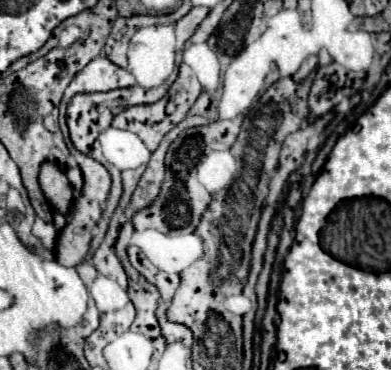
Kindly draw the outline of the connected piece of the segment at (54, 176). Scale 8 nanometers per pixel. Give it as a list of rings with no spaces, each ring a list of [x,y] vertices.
[[[45,161],[45,165],[41,165],[39,185],[51,207],[61,215],[67,215],[73,205],[73,189],[57,163]]]

